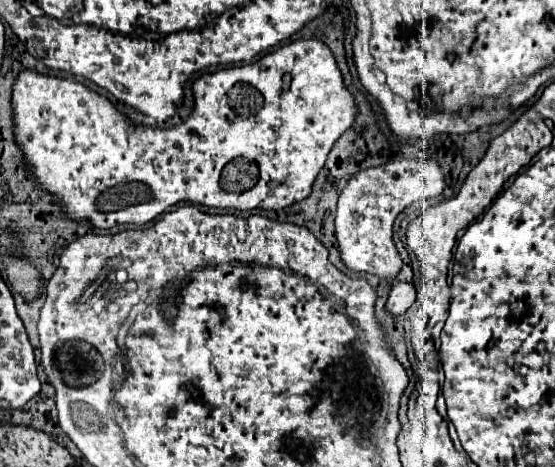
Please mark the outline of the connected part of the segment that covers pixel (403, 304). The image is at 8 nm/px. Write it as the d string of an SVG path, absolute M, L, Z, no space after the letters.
M397 281L391 287L389 293L389 301L387 301L387 311L391 311L393 315L403 315L415 301L415 285L407 283L407 281Z

